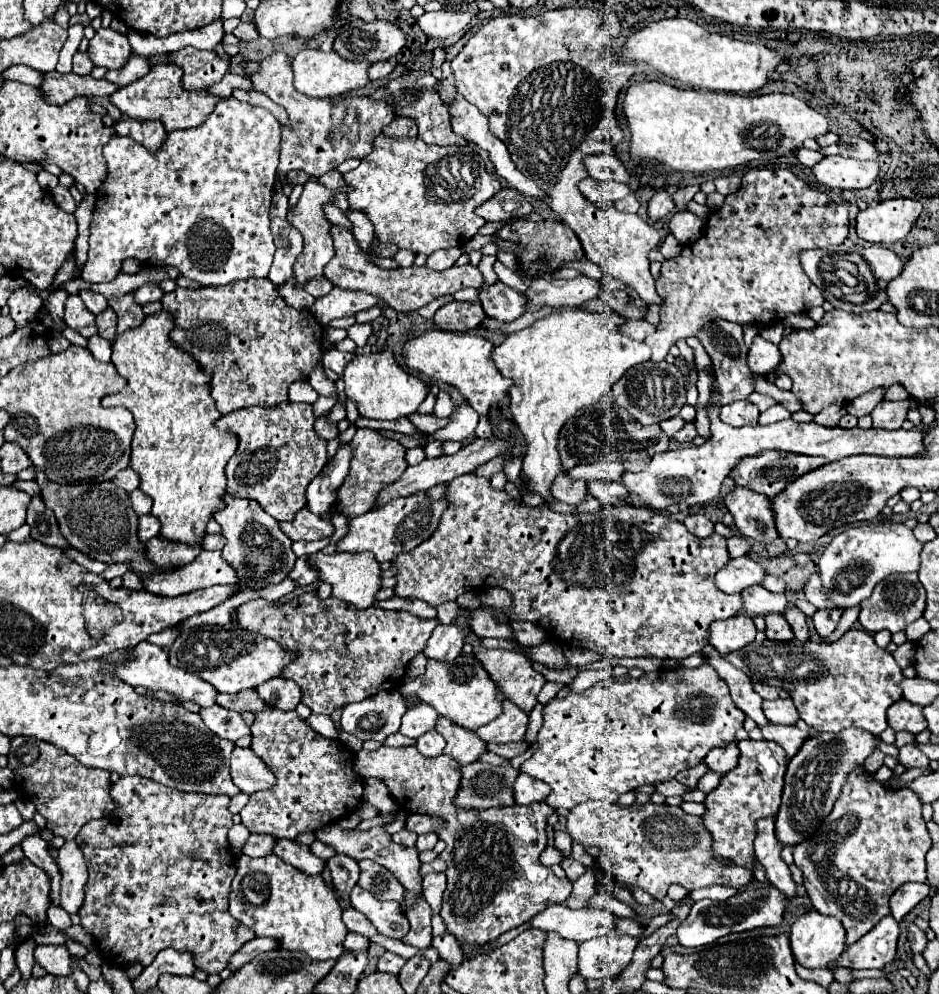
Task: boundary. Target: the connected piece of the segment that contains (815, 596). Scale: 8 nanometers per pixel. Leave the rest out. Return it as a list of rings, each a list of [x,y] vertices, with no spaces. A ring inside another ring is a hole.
[[[813,573],[813,575],[807,579],[807,583],[805,583],[805,587],[803,587],[803,595],[805,595],[805,599],[807,599],[809,603],[813,603],[817,609],[833,609],[833,607],[837,607],[837,605],[833,605],[831,601],[825,603],[823,593],[821,593],[821,579],[819,579],[817,573]]]

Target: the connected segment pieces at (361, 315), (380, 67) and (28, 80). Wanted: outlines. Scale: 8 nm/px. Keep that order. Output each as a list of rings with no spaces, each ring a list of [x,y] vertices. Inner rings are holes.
[[[377,305],[377,307],[371,307],[371,309],[359,311],[359,313],[355,315],[355,319],[357,319],[359,323],[371,323],[371,321],[375,321],[379,315],[381,315],[381,307]]]
[[[379,61],[379,63],[373,63],[367,73],[369,73],[371,81],[377,81],[377,79],[383,79],[391,71],[393,71],[393,65],[389,61]]]
[[[26,65],[11,66],[9,71],[3,71],[1,73],[1,77],[3,77],[3,81],[11,79],[11,81],[19,81],[19,83],[33,85],[33,87],[41,85],[41,81],[43,81],[43,73],[37,73],[37,71],[33,71],[31,67]]]

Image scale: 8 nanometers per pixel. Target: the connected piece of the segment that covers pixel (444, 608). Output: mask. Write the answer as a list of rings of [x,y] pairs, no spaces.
[[[441,603],[441,605],[437,605],[435,609],[437,609],[437,619],[441,621],[441,623],[451,623],[455,617],[457,617],[457,603]]]

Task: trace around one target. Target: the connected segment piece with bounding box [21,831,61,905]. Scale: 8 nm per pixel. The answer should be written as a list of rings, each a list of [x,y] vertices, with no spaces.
[[[29,835],[29,839],[21,841],[21,849],[25,853],[25,857],[39,865],[41,869],[45,869],[51,877],[51,889],[50,889],[50,899],[52,905],[60,905],[60,882],[61,874],[59,873],[59,867],[55,865],[53,857],[47,853],[47,841],[43,841],[43,837],[39,835]]]

